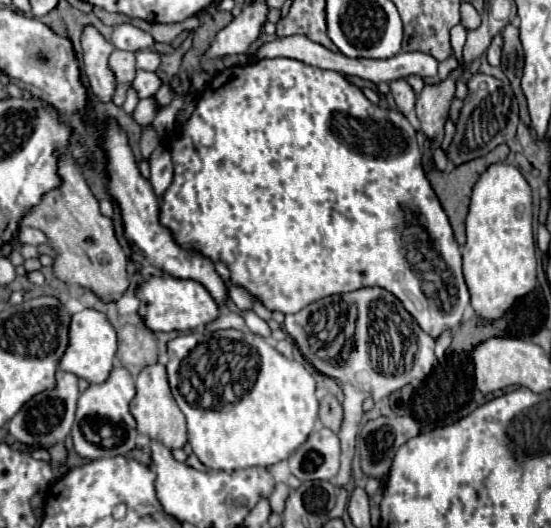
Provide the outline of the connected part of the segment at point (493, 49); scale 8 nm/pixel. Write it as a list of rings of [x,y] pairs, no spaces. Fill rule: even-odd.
[[[497,35],[497,37],[491,41],[489,49],[487,49],[487,61],[489,61],[489,65],[493,65],[493,67],[497,67],[499,61],[501,61],[501,45],[503,45],[503,39],[501,39],[501,35]]]

